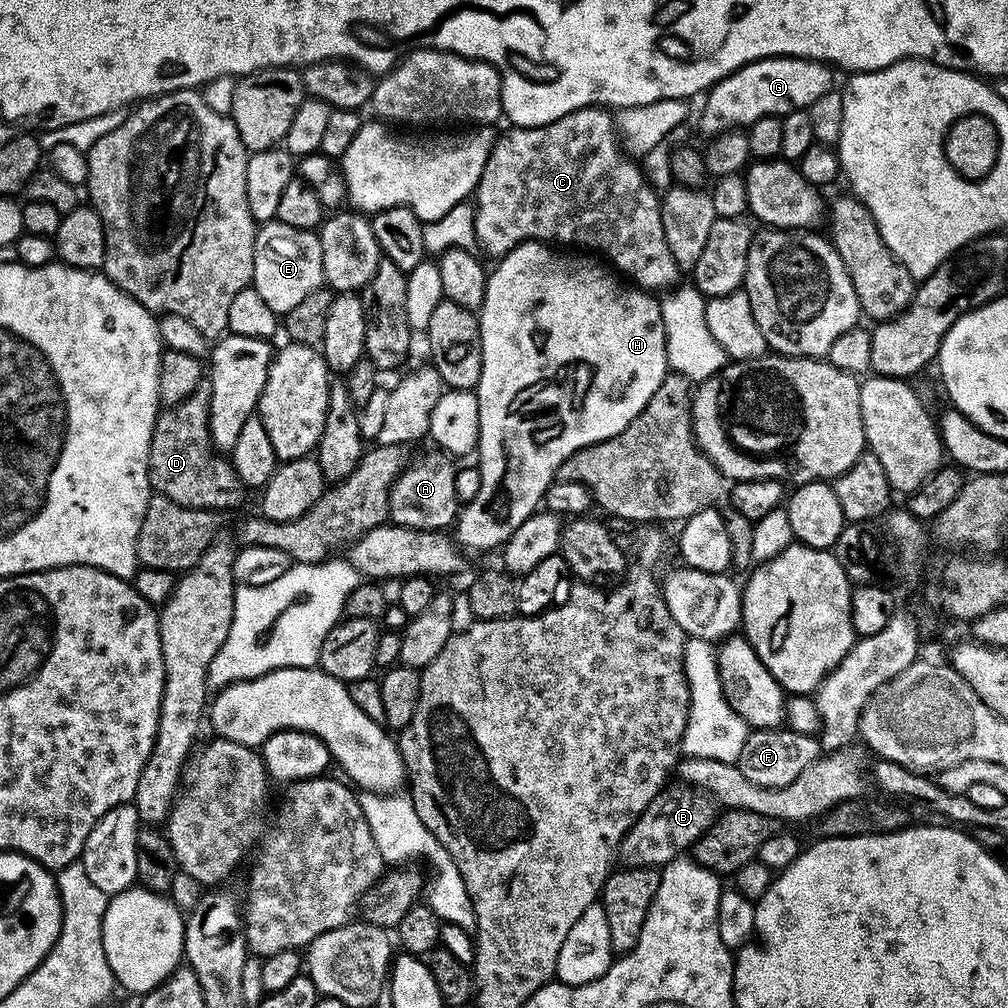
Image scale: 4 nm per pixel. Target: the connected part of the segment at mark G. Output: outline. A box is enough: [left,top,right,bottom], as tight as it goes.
[700,56,833,137]

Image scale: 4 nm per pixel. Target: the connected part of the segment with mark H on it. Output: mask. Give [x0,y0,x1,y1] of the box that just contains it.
[428,240,669,521]

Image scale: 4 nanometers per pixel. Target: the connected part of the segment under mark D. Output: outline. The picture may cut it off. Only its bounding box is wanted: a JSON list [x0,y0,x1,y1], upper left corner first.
[148,382,246,510]

